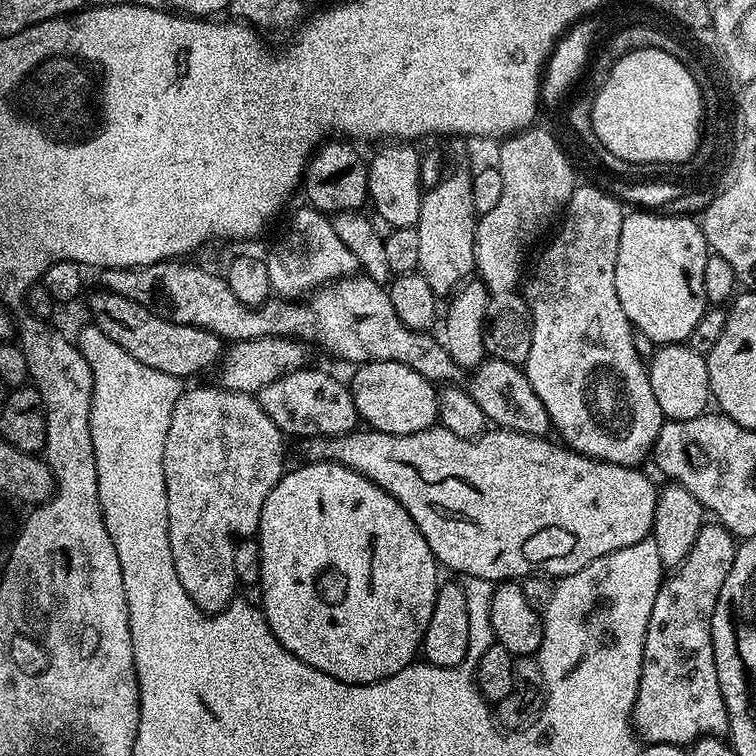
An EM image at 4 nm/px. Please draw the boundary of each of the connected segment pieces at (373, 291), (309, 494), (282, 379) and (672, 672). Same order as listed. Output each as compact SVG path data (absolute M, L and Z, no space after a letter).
M165 262L151 264L145 268L106 268L99 273L99 287L106 292L122 294L122 298L130 298L130 302L138 302L146 306L154 314L166 318L175 324L198 326L207 332L213 332L225 342L237 340L253 340L267 336L286 336L293 340L303 342L305 345L317 344L325 348L332 356L340 360L349 360L352 366L368 364L372 360L378 362L402 362L402 366L410 366L410 370L418 370L427 380L440 386L452 386L462 376L462 369L446 354L443 344L431 331L419 332L410 330L410 326L402 326L398 314L394 314L394 306L390 306L388 289L381 281L371 280L363 274L345 276L343 279L334 280L308 292L303 298L283 299L269 298L257 308L248 308L230 291L230 286L225 282L223 275L207 272L204 268L190 268L184 264L179 268L179 263Z
M318 460L304 462L301 468L285 471L280 481L270 490L266 502L262 506L260 526L258 529L260 541L260 591L259 603L274 638L290 650L302 662L314 666L314 670L322 670L334 678L347 684L373 684L379 680L390 678L398 674L398 670L407 668L417 659L421 651L423 636L426 634L430 614L433 613L438 579L436 568L438 561L436 555L430 550L426 538L418 530L414 518L406 514L406 510L386 490L382 490L373 480L368 480L362 474L350 470L341 464L334 464L331 460Z
M305 366L285 376L279 376L274 382L258 393L262 410L278 426L285 437L304 436L341 436L357 427L358 417L352 398L352 389L336 376L328 372L319 372L313 366Z
M705 523L694 538L694 546L690 546L690 554L660 585L646 626L641 680L631 719L636 736L645 745L688 746L703 736L720 738L727 733L728 711L718 686L712 619L722 582L734 566L737 547L723 524Z

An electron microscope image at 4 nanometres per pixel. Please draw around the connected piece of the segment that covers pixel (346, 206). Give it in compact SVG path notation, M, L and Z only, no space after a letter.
M332 138L320 145L312 154L304 170L302 193L309 205L325 214L354 212L369 203L368 166L365 157L356 153L355 143L344 138Z

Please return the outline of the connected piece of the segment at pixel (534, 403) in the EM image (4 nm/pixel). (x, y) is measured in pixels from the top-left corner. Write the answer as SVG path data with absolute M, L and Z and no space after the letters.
M488 358L469 376L472 377L466 383L466 391L474 398L474 402L478 402L482 414L486 414L488 421L497 429L521 432L527 436L549 435L552 423L546 414L546 408L542 406L542 400L538 394L534 394L523 367Z

